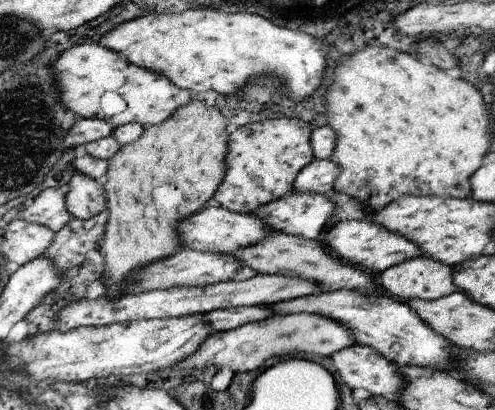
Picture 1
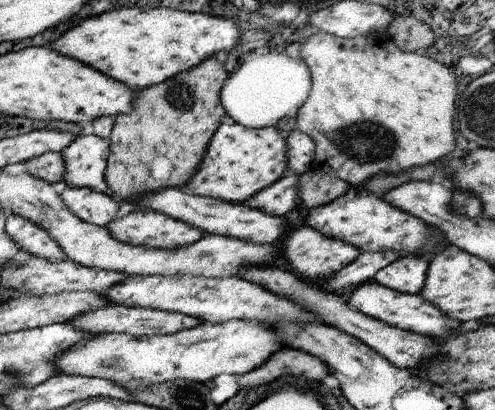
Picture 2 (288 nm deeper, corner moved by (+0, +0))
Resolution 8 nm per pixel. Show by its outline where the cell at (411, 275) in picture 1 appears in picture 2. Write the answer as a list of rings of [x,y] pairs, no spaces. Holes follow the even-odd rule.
[[[401,256],[393,264],[381,268],[373,280],[401,294],[417,296],[425,284],[425,272],[429,268],[429,258],[421,256]]]

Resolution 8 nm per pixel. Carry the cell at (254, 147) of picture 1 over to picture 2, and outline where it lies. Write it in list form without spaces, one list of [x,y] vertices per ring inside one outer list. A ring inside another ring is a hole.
[[[227,122],[217,128],[201,160],[201,166],[197,168],[197,174],[193,174],[191,180],[181,186],[181,190],[193,196],[215,198],[229,204],[243,204],[263,188],[269,188],[277,182],[277,178],[285,170],[285,158],[287,142],[283,142],[277,128],[251,130],[241,124]]]

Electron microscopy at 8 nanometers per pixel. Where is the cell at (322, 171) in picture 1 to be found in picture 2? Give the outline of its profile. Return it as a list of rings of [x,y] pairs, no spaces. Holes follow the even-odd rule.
[[[289,172],[289,176],[281,176],[281,180],[245,200],[243,206],[261,210],[269,216],[283,218],[289,210],[295,208],[297,196],[299,196],[299,176]]]

